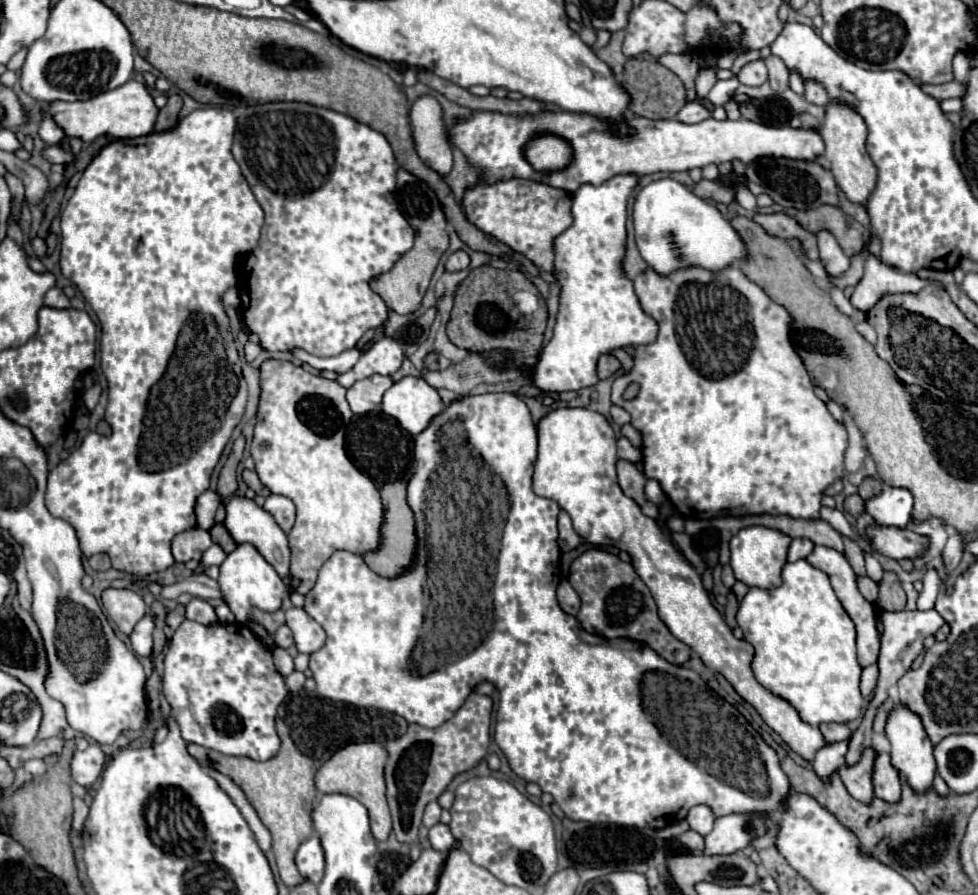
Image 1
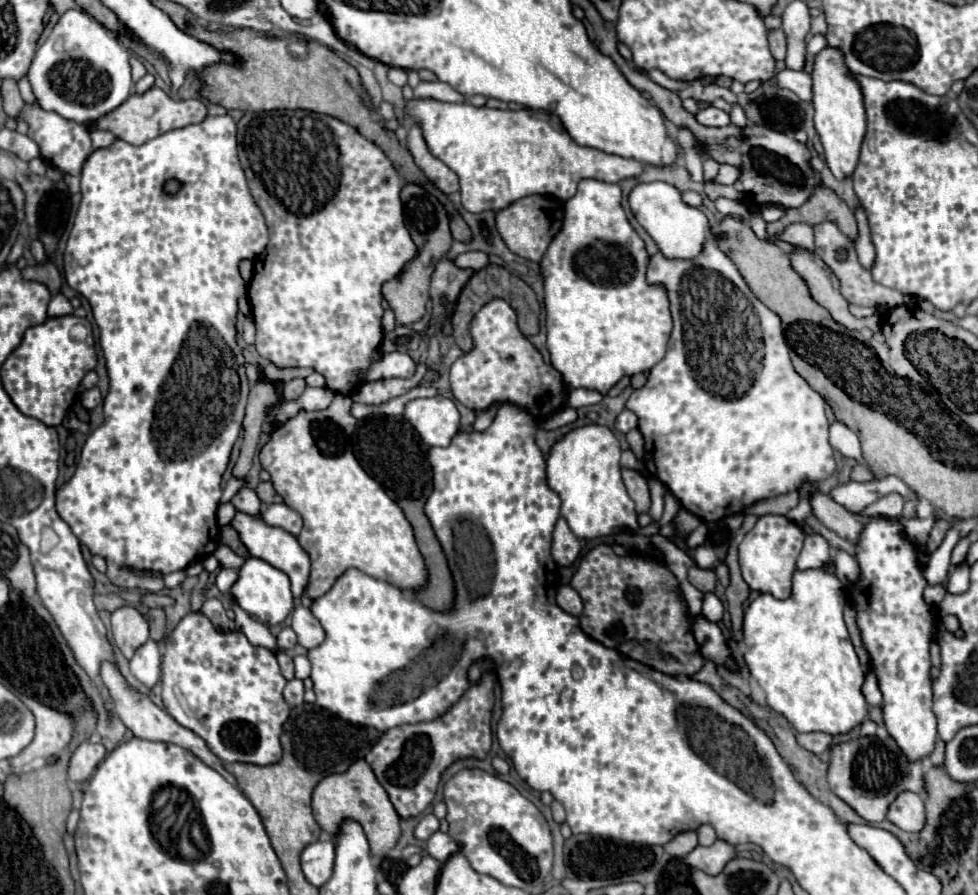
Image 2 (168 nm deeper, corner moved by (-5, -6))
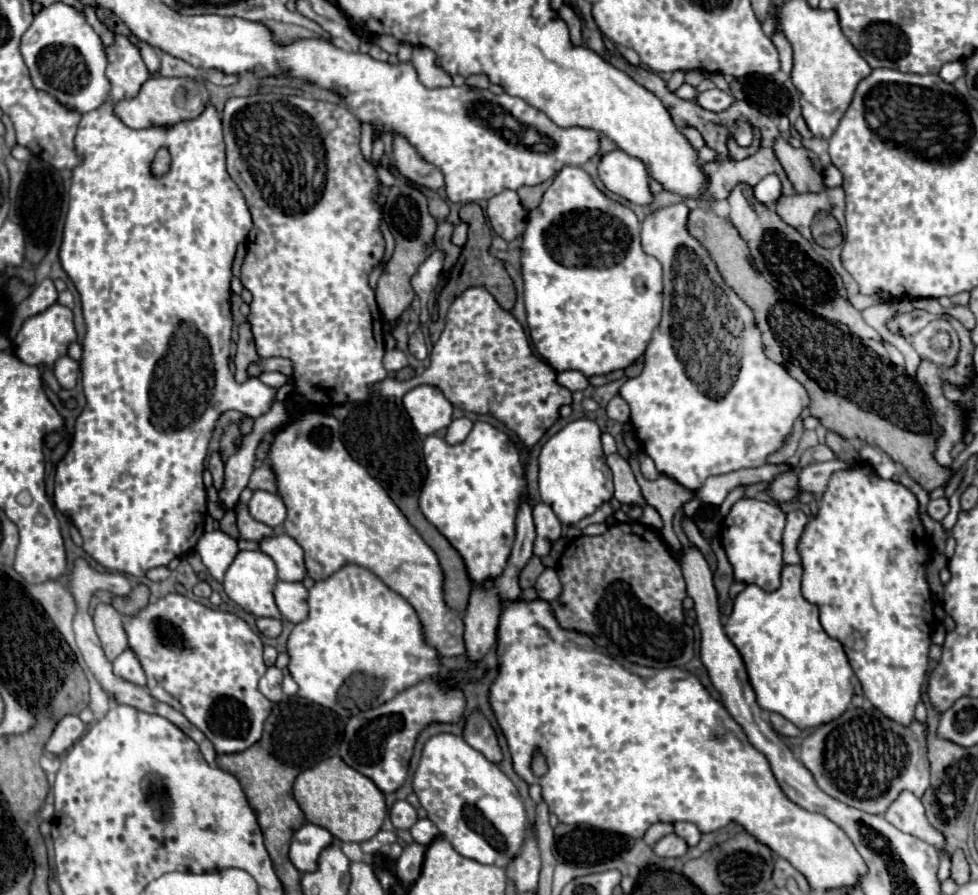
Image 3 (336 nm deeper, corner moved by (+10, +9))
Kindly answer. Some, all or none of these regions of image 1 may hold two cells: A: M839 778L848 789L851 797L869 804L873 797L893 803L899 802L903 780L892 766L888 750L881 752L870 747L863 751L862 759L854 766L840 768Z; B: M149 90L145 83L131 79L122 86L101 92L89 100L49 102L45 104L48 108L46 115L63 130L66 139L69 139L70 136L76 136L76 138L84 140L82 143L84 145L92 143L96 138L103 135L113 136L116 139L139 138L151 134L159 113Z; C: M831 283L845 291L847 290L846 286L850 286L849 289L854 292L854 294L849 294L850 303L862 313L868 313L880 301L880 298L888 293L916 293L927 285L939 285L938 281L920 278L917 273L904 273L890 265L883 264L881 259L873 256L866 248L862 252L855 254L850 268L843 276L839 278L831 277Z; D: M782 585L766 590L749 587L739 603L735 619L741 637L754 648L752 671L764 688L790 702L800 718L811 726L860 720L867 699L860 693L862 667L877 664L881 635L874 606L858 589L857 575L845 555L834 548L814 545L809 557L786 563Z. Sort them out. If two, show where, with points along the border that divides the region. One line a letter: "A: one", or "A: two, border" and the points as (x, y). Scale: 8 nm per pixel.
A: two, border (877, 750), (872, 764), (871, 778), (875, 794)
B: one
C: two, border (868, 252), (864, 260), (862, 276), (857, 284), (851, 288)
D: two, border (804, 559), (818, 567), (827, 576), (833, 592), (853, 623), (857, 662), (861, 667)

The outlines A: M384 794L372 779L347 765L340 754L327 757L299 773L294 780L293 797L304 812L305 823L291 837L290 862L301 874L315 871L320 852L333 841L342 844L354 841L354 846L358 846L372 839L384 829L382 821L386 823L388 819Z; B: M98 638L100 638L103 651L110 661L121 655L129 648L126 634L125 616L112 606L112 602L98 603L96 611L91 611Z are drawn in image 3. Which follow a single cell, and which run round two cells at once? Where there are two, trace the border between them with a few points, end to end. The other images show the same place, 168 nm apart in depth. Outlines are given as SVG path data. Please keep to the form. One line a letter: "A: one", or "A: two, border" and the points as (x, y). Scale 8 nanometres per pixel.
A: two, border (305, 822), (323, 826), (335, 840)
B: one

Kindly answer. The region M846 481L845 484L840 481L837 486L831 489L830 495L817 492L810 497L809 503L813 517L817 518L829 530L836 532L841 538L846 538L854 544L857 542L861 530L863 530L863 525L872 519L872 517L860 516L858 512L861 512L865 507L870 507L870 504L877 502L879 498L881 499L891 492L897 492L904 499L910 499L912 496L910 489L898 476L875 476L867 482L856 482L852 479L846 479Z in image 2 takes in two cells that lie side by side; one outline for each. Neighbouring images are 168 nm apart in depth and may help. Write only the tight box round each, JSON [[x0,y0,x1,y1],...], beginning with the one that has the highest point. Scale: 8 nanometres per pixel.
[[830,476,912,512],[809,492,872,543]]

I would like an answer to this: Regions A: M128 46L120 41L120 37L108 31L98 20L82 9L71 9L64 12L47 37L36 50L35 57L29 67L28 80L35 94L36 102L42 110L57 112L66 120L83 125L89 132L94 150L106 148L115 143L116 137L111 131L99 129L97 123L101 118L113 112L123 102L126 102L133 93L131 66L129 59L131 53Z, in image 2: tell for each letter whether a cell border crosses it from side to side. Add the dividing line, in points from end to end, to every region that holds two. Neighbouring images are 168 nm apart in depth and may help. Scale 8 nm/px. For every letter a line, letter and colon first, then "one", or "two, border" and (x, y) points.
A: one

